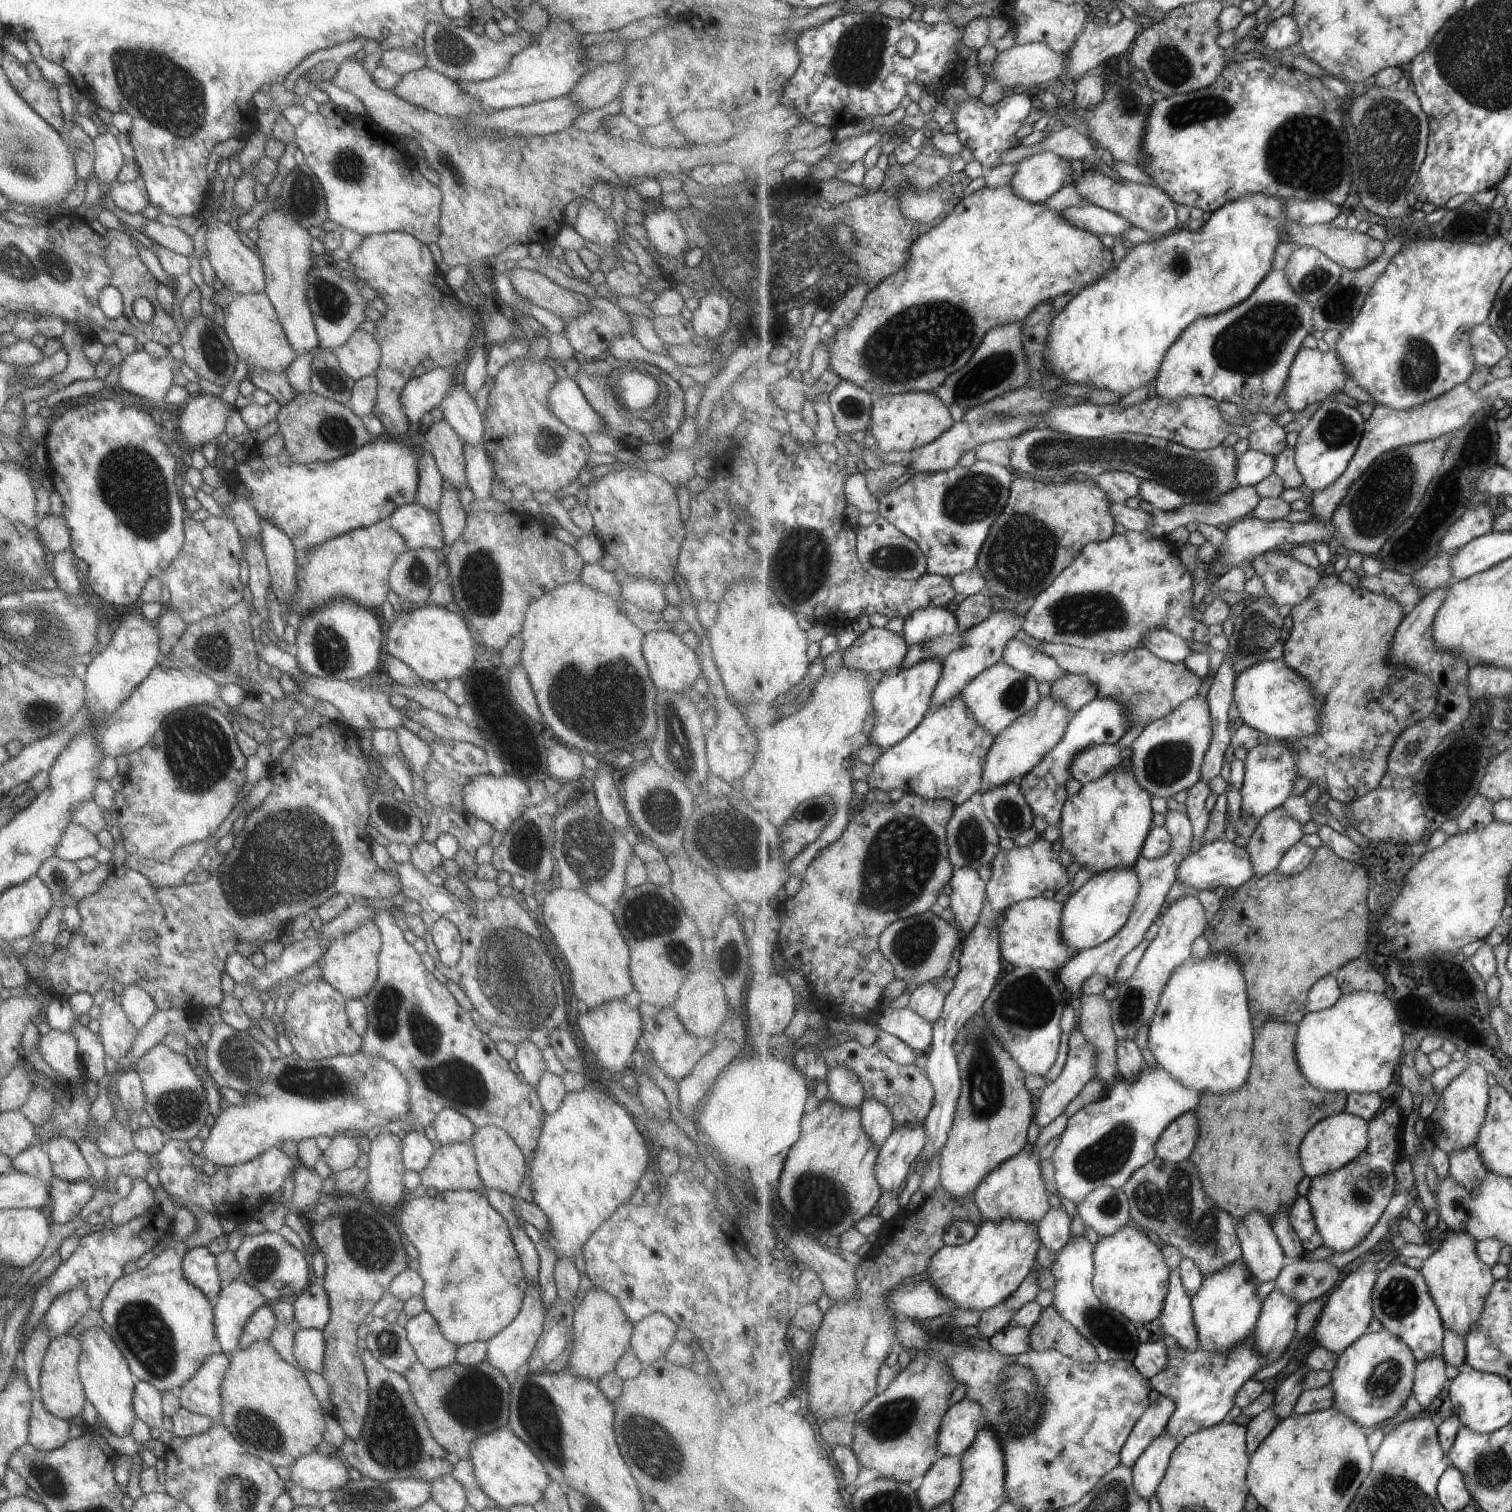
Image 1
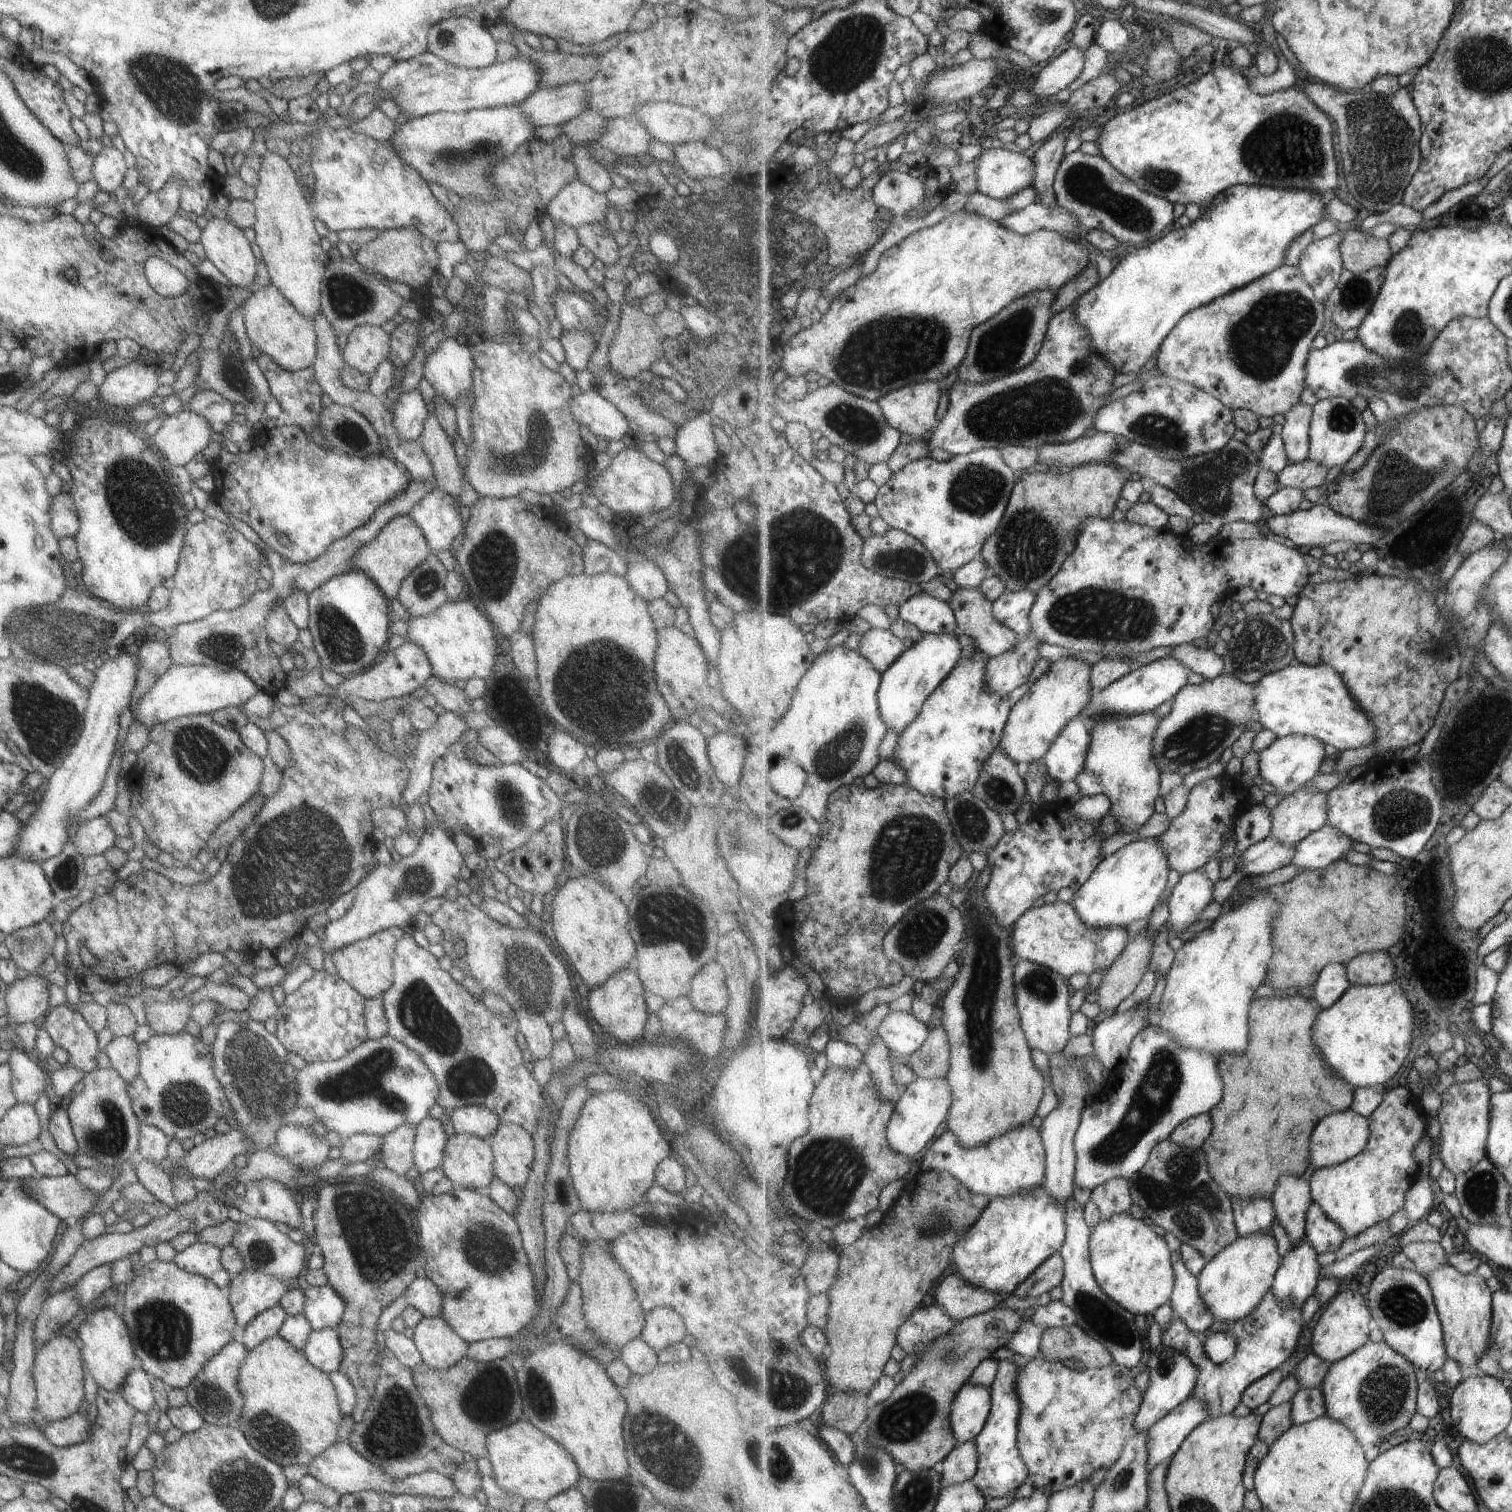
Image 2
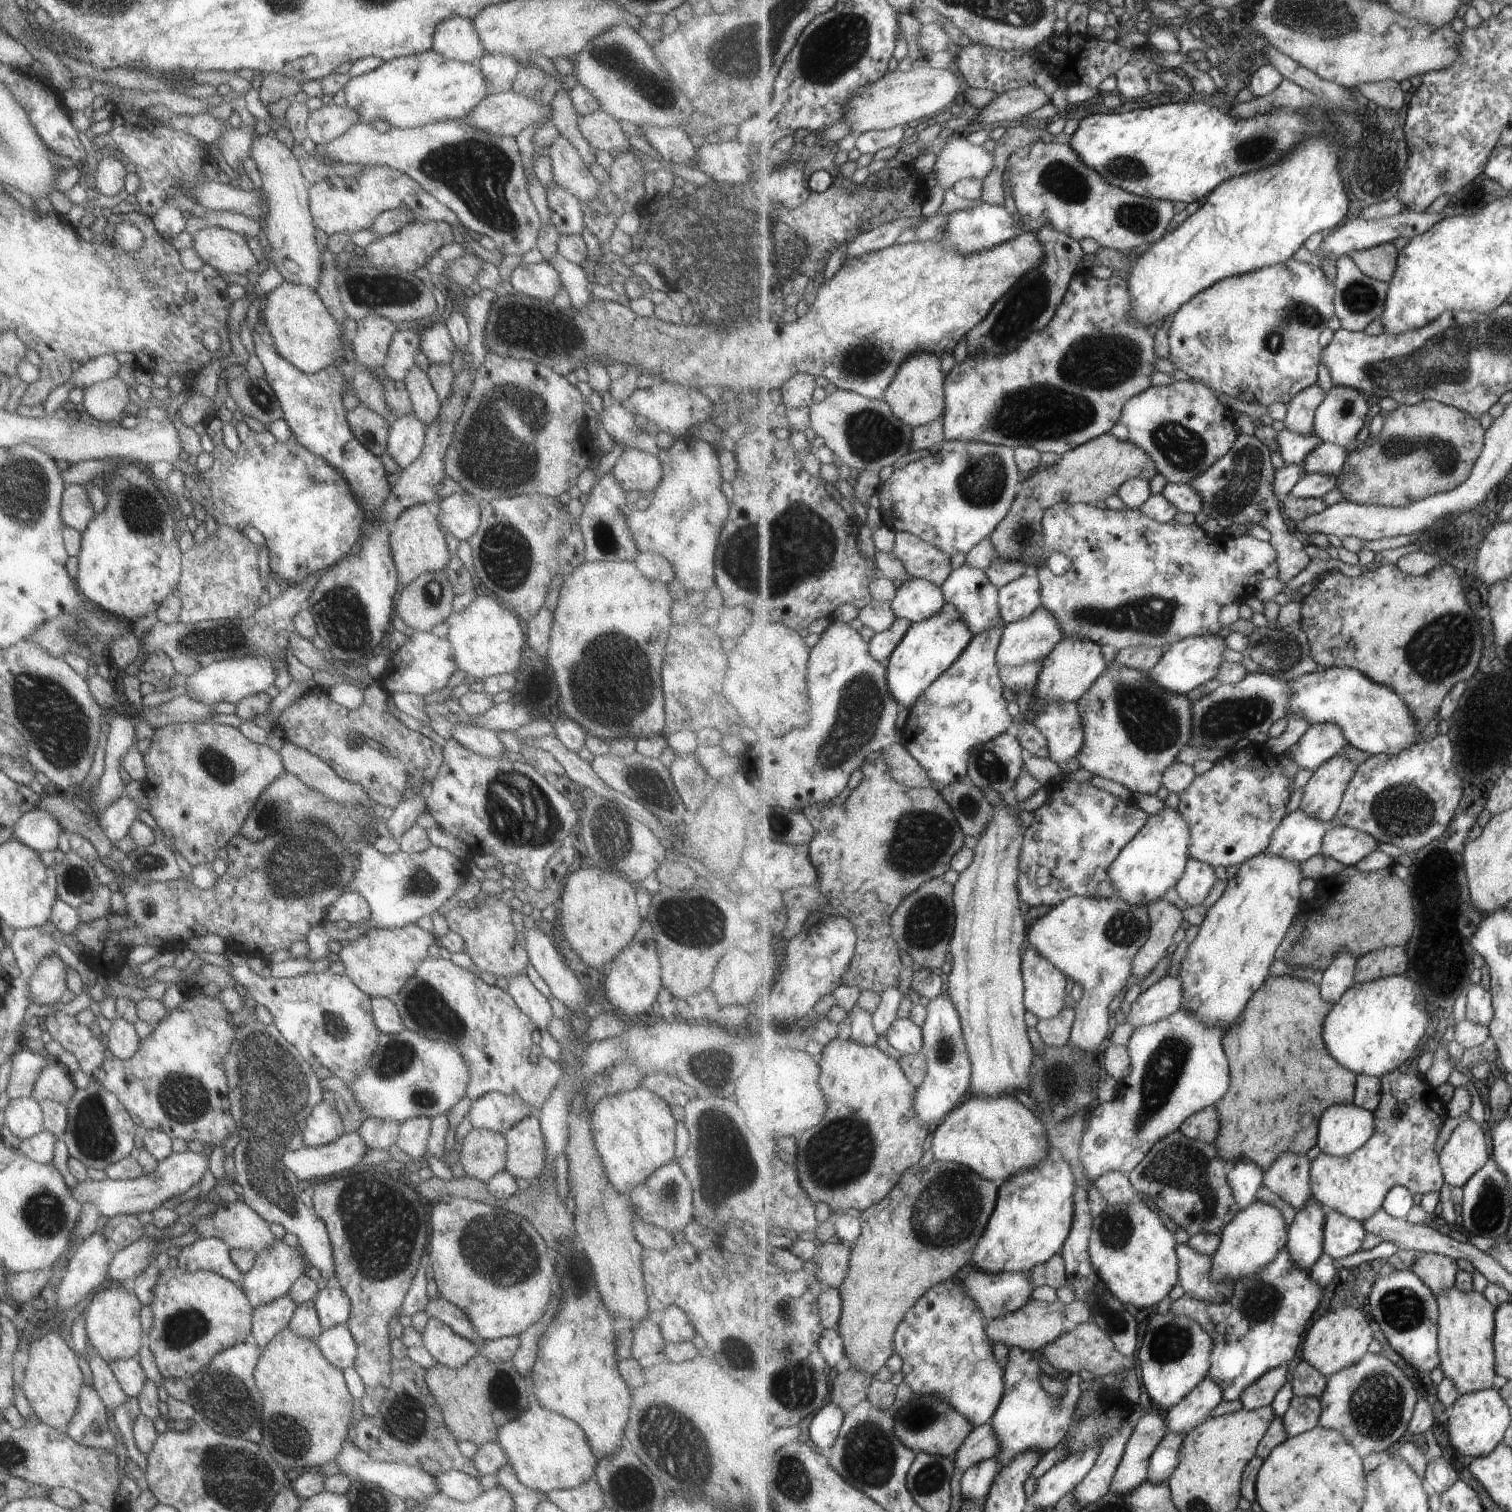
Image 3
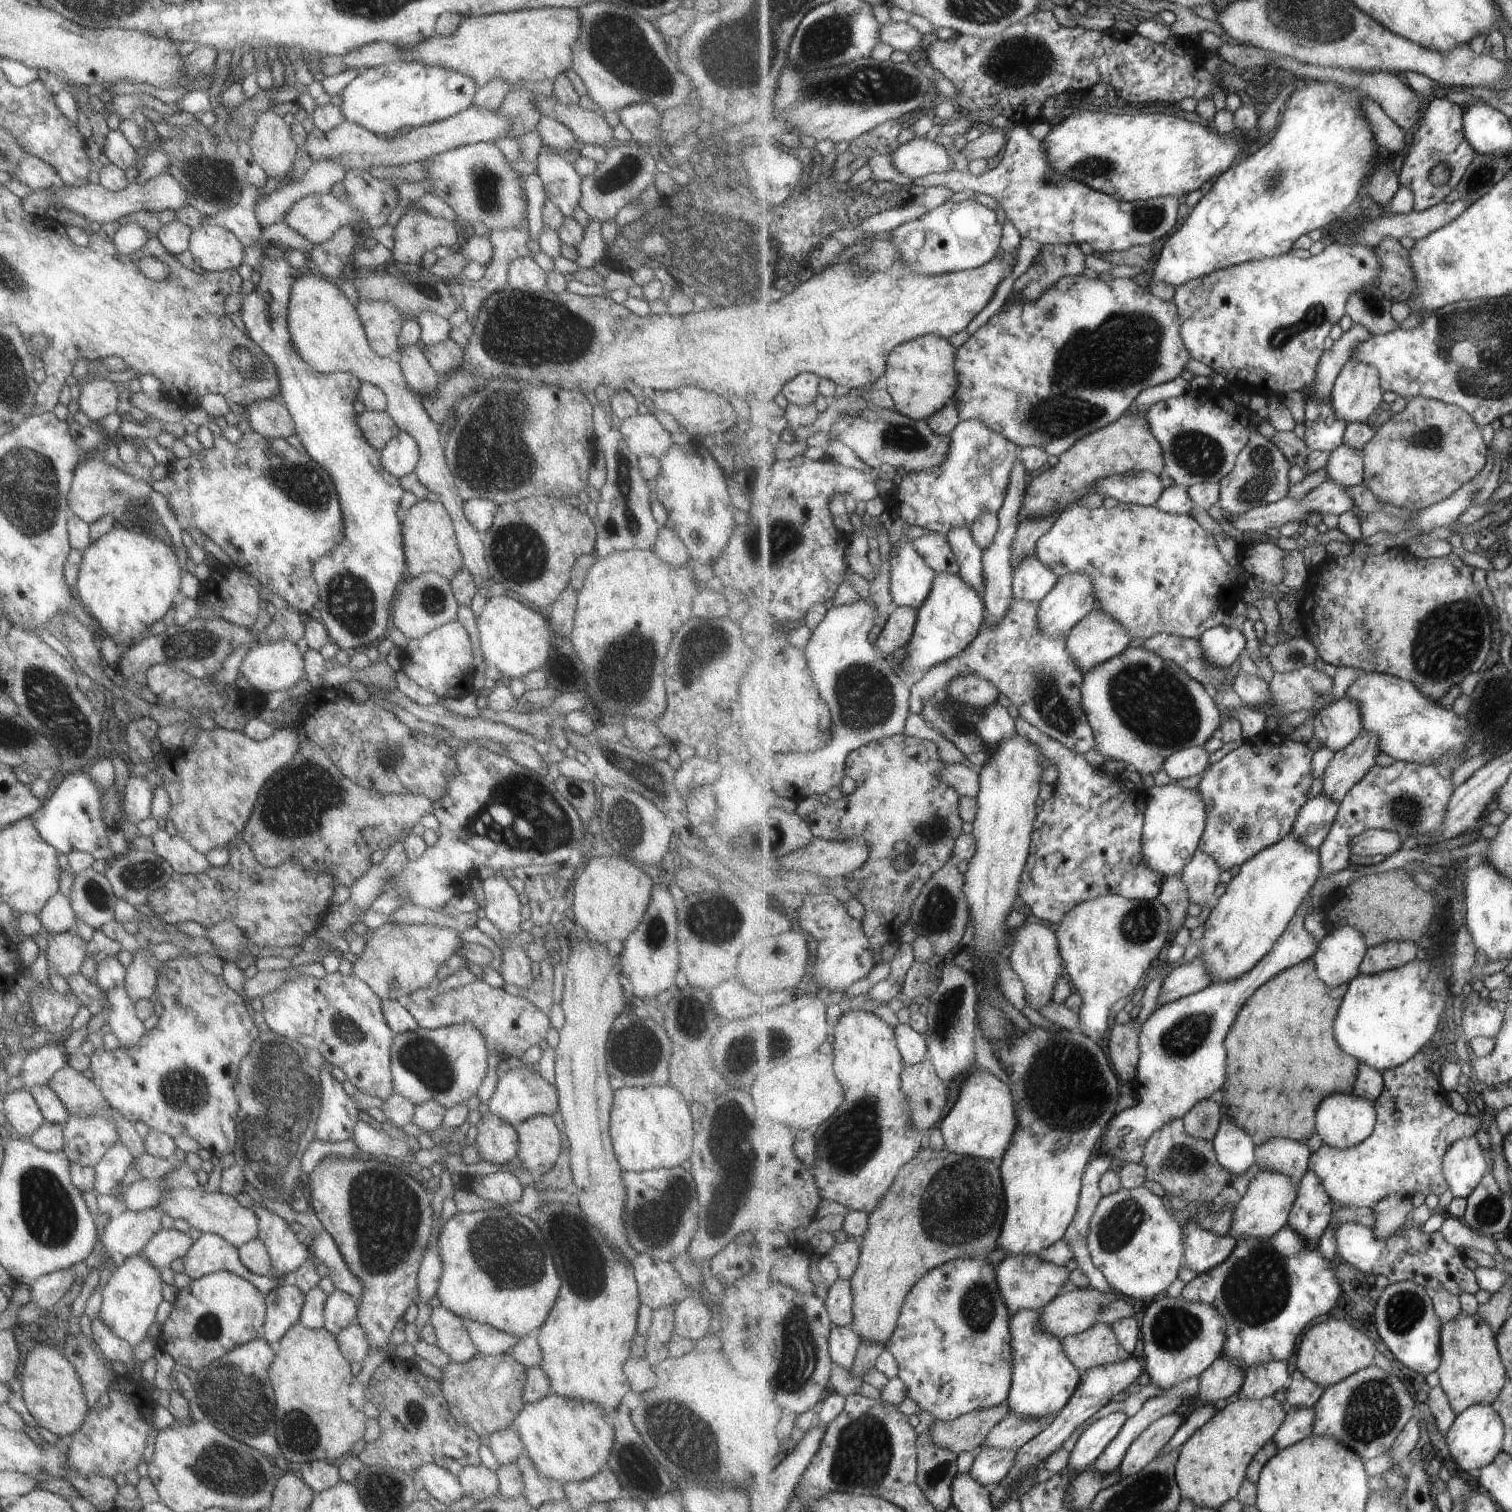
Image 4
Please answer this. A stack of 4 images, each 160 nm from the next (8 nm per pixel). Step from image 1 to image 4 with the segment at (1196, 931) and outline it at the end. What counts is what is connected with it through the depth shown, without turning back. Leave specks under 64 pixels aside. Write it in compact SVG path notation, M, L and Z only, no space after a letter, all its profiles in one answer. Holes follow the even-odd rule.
M1198 850L1193 860L1182 872L1183 880L1189 888L1191 903L1200 907L1213 908L1218 903L1215 897L1221 884L1222 869L1213 856Z

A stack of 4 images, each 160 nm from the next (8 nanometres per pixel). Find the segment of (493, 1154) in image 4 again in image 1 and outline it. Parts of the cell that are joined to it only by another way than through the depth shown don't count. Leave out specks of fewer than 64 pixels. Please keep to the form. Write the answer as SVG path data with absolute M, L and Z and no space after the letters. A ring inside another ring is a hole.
M469 1141L436 1145L429 1162L418 1174L419 1184L438 1193L483 1188L481 1180L477 1178Z

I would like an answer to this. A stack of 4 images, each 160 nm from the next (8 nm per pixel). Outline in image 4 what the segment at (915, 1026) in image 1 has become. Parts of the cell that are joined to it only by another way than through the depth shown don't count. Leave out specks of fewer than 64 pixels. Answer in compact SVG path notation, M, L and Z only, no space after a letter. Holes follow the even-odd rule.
M897 1024L894 1027L897 1046L906 1064L920 1064L928 1058L928 1041L910 1024Z

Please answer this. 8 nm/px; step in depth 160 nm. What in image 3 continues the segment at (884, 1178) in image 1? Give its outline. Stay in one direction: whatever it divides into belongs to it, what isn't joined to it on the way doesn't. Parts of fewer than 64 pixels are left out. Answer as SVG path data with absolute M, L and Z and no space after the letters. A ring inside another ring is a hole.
M946 991L930 1001L929 1014L922 1026L924 1050L928 1058L928 1071L923 1084L916 1089L916 1113L922 1125L933 1126L943 1120L956 1106L967 1099L972 1085L972 1060L962 1029L960 1014Z

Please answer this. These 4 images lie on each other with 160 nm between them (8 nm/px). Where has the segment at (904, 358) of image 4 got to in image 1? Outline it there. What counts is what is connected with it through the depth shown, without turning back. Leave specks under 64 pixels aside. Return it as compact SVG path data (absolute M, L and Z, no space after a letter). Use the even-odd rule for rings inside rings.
M909 392L874 398L873 412L871 412L871 428L867 432L873 435L877 448L883 453L913 452L913 450L925 447L927 444L938 440L955 424L956 422L953 420L948 406L941 401L937 394L931 392Z

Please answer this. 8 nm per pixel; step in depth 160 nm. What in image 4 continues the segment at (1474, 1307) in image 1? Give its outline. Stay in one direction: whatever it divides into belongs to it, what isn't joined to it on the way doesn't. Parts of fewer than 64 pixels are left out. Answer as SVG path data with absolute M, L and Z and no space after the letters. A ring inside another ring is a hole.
M1459 1312L1441 1328L1441 1367L1438 1369L1440 1386L1449 1394L1457 1415L1473 1404L1491 1404L1499 1398L1508 1384L1508 1369L1501 1359L1496 1333L1485 1316Z

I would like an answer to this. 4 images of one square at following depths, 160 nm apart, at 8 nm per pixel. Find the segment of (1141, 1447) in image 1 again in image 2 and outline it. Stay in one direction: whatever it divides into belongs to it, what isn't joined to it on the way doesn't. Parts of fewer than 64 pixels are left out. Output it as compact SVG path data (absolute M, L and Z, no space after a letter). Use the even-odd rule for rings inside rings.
M1161 1343L1157 1346L1157 1350L1147 1348L1148 1361L1147 1365L1150 1368L1150 1381L1148 1387L1144 1392L1145 1398L1140 1408L1140 1412L1136 1417L1136 1424L1134 1427L1134 1434L1149 1434L1153 1428L1157 1426L1159 1420L1165 1419L1171 1412L1176 1411L1189 1396L1196 1391L1197 1380L1200 1373L1197 1370L1197 1364L1193 1364L1193 1360L1183 1354L1177 1352L1177 1348L1167 1348L1165 1344Z

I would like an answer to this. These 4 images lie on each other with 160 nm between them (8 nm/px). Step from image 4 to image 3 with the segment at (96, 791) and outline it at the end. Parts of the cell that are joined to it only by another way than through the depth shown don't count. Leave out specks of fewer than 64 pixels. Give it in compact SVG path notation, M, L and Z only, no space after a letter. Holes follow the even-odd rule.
M29 810L21 814L10 829L9 840L17 840L23 846L31 848L33 852L53 851L57 847L57 838L65 831L53 816L49 816L45 810Z

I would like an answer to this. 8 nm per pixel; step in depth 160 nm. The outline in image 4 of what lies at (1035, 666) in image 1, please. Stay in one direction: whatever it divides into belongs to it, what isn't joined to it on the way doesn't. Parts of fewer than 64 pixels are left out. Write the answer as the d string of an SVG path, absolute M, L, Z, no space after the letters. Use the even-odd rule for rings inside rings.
M953 528L946 538L959 562L961 570L959 576L977 592L983 594L985 590L984 552L979 548L979 542L973 536L971 528Z

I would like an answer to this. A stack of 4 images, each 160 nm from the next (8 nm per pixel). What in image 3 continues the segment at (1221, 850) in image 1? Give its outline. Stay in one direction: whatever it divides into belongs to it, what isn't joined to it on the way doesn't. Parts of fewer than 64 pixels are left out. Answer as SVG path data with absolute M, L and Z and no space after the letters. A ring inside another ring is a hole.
M1299 808L1281 822L1265 852L1300 864L1321 853L1323 836L1328 828L1317 816L1311 816Z

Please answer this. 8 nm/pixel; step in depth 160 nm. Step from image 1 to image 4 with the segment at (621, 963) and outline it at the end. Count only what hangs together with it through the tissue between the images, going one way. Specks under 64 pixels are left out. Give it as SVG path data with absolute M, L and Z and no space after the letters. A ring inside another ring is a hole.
M611 853L601 857L592 857L590 860L584 861L583 865L583 868L574 874L570 882L571 896L573 896L571 900L573 918L571 920L585 931L586 938L597 944L605 946L610 940L623 942L639 924L639 920L648 906L649 892L654 881L639 866L633 866L633 862L623 860Z

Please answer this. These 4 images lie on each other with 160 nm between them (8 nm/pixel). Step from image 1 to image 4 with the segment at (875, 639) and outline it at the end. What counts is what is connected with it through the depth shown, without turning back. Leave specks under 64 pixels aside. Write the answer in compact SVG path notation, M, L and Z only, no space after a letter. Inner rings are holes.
M907 606L897 607L891 612L874 643L883 656L891 655L910 641L917 624L917 612L915 608Z

